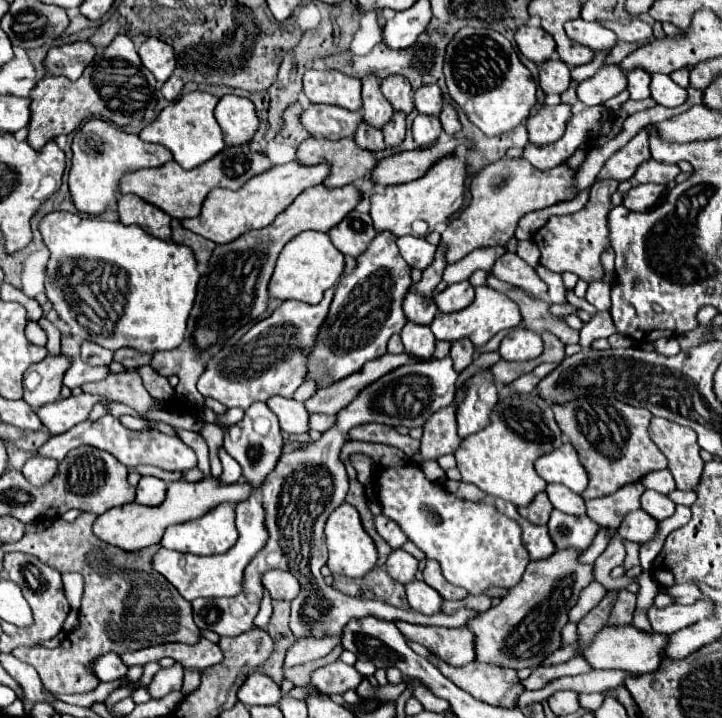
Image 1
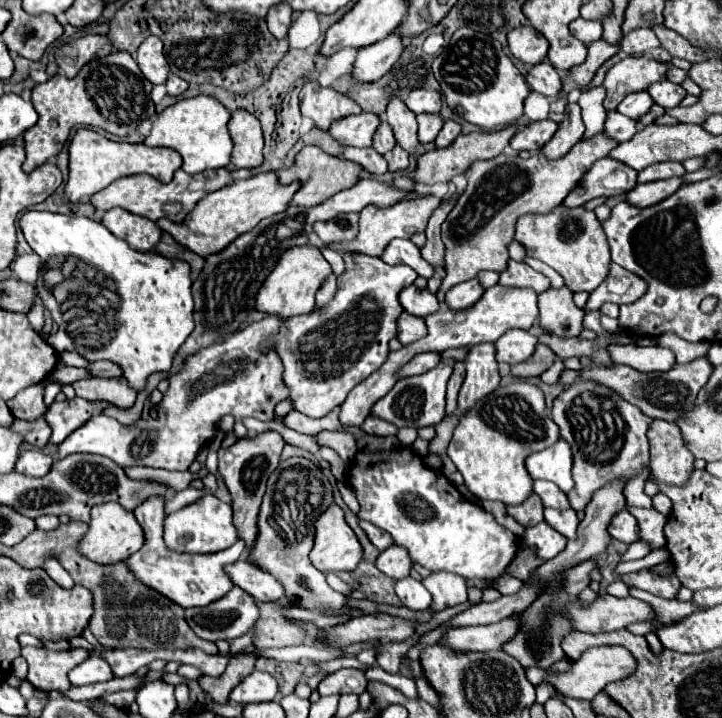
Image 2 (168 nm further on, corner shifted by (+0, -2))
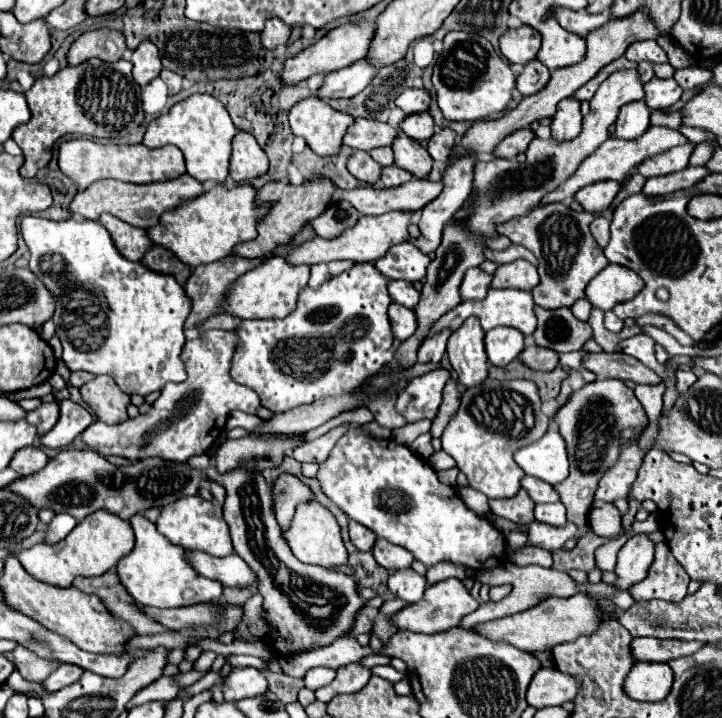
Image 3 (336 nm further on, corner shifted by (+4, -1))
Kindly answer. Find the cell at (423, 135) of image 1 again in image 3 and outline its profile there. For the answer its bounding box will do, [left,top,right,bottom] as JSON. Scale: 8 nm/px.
[398,112,434,142]

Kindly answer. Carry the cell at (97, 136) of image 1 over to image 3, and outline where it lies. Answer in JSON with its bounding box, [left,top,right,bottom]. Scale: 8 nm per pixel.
[58,138,186,188]

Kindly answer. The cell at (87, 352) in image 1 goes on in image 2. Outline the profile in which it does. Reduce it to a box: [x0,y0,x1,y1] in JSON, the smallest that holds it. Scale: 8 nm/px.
[62,351,92,367]

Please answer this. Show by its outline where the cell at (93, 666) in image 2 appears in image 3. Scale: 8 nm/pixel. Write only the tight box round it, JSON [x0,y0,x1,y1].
[42,664,82,692]

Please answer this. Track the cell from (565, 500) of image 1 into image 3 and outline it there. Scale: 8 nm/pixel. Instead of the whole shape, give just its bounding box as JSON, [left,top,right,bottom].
[522,476,558,504]

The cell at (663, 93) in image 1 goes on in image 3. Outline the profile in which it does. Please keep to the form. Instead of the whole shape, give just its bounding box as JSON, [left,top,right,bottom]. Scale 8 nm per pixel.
[644,78,684,110]

